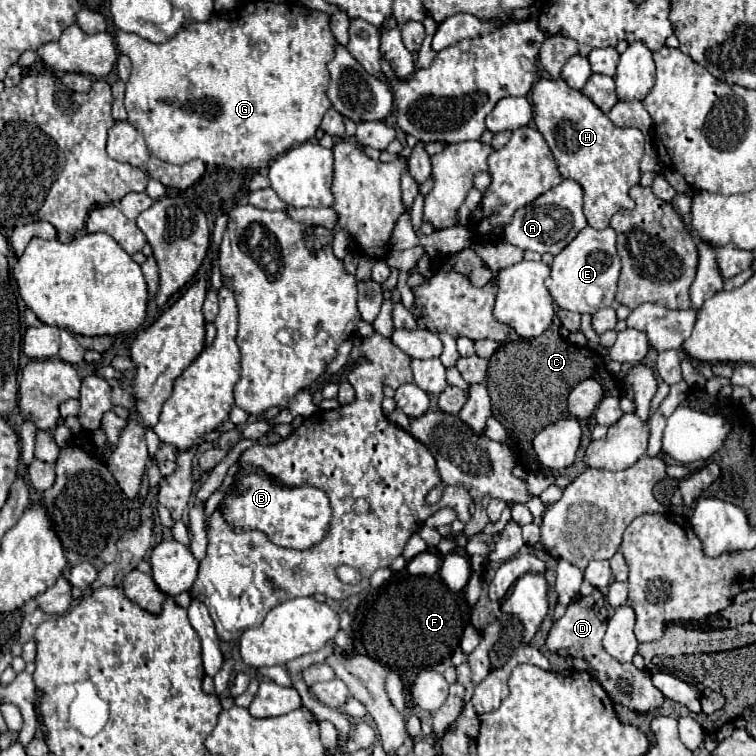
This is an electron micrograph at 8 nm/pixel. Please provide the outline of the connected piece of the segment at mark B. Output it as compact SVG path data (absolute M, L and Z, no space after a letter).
M245 465L237 469L235 483L221 499L221 511L233 531L263 531L275 545L305 551L319 545L331 527L331 505L319 487L287 487L269 477L263 469Z

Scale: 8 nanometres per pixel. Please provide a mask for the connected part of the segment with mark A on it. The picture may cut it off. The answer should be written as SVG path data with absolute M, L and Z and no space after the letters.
M563 179L557 187L545 191L527 207L515 211L511 221L503 227L503 235L499 239L523 251L557 255L577 237L583 227L587 227L587 219L583 215L583 189L573 179Z

